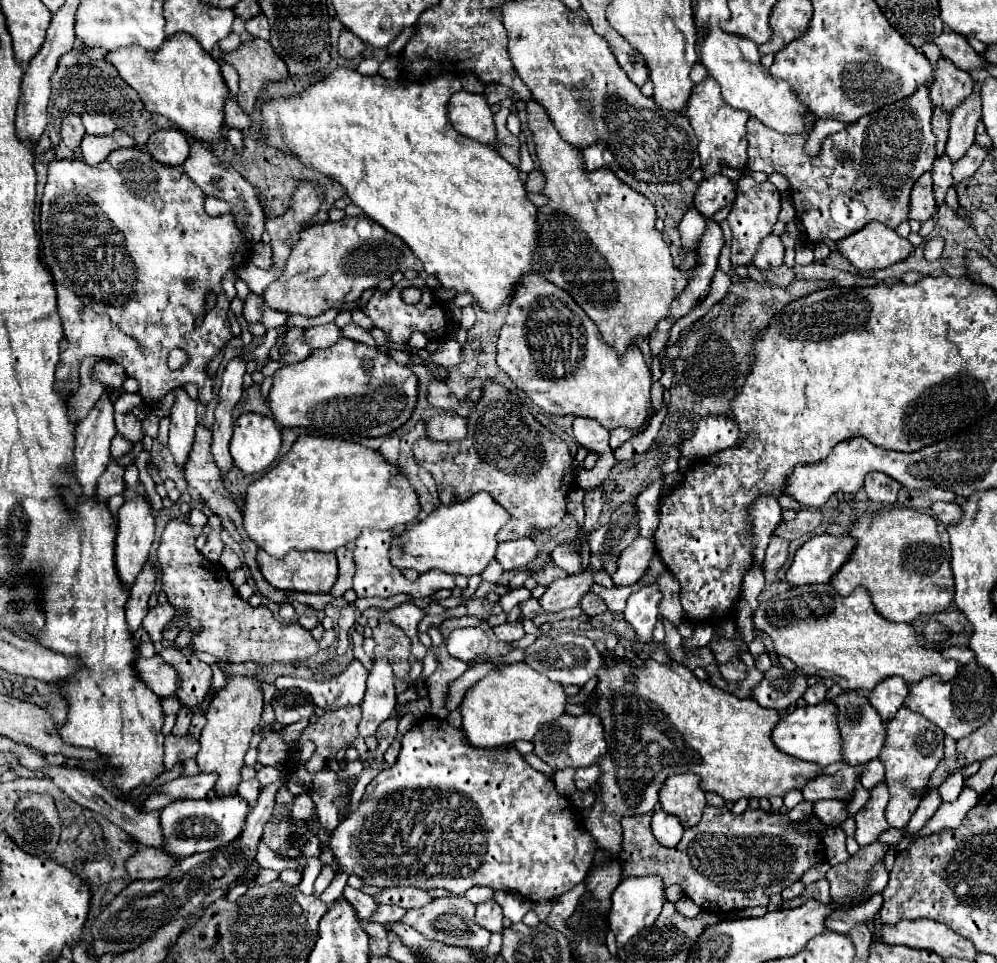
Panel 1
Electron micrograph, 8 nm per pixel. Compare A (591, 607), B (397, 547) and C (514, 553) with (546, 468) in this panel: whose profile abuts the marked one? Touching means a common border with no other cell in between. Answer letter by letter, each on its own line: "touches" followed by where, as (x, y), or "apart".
A: apart
B: touches (494, 500)
C: touches (515, 539)

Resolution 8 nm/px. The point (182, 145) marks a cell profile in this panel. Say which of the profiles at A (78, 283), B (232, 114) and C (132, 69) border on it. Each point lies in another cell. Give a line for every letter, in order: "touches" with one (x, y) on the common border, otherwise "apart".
A: touches (155, 159)
B: apart
C: touches (184, 133)

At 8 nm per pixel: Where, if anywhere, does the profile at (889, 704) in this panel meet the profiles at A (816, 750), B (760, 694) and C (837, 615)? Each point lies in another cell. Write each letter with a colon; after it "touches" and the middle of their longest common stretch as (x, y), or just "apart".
A: apart
B: apart
C: touches (888, 677)

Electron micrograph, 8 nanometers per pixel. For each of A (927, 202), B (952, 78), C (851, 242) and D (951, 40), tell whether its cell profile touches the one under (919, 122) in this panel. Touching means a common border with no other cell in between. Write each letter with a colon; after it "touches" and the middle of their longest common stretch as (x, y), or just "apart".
A: touches (911, 190)
B: touches (929, 96)
C: touches (866, 225)
D: apart

